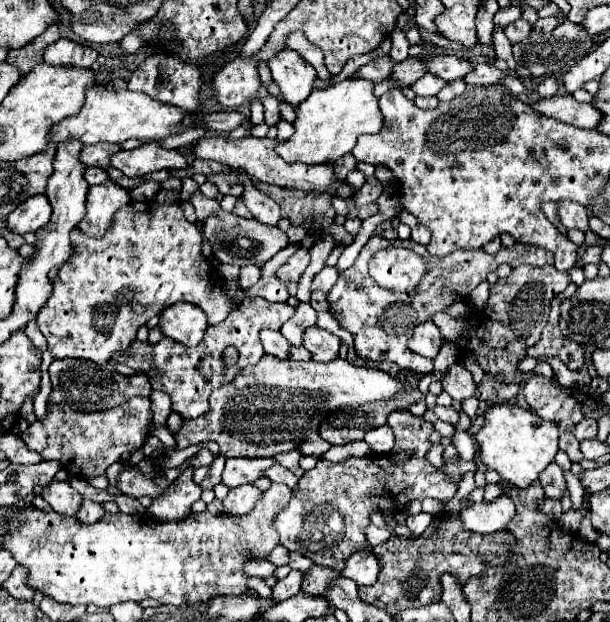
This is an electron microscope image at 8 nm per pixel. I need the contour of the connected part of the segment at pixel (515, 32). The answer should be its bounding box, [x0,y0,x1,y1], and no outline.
[504,19,532,43]

